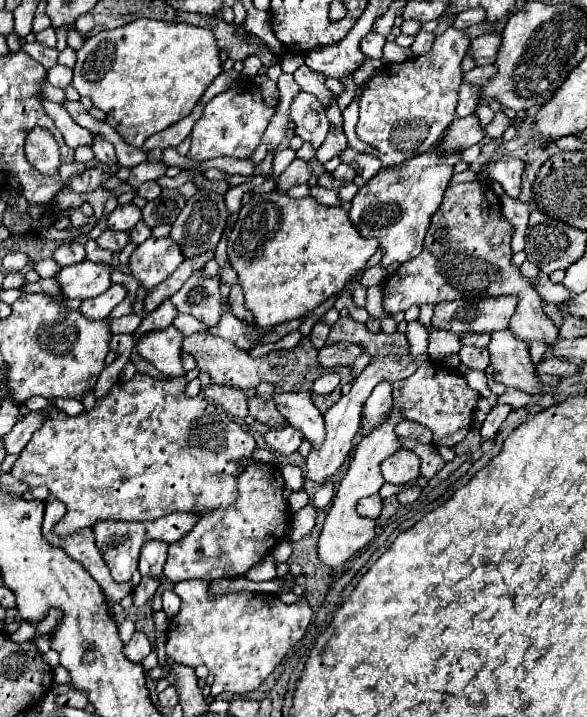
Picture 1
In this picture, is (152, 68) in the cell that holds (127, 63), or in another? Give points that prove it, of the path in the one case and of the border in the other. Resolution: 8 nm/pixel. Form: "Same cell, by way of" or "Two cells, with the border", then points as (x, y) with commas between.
Same cell, by way of (133, 68)

